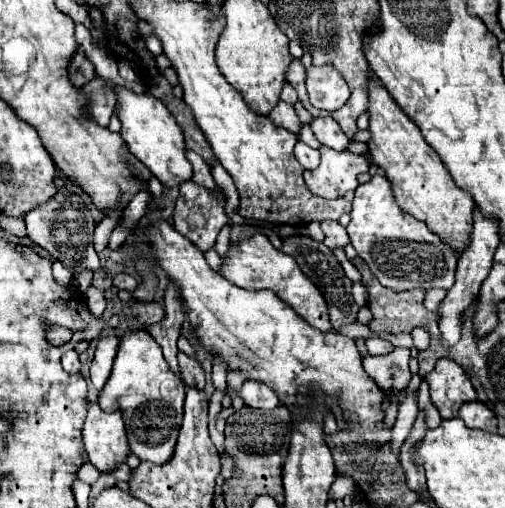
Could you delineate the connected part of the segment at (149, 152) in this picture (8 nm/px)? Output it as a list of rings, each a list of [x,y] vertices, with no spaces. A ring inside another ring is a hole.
[[[112,87],[118,99],[116,111],[118,119],[122,123],[122,139],[126,141],[130,153],[142,161],[152,175],[164,185],[164,187],[180,187],[180,183],[186,183],[192,179],[192,165],[186,159],[186,147],[184,147],[184,135],[182,129],[176,125],[174,115],[152,95],[136,95],[128,89],[116,89]]]

